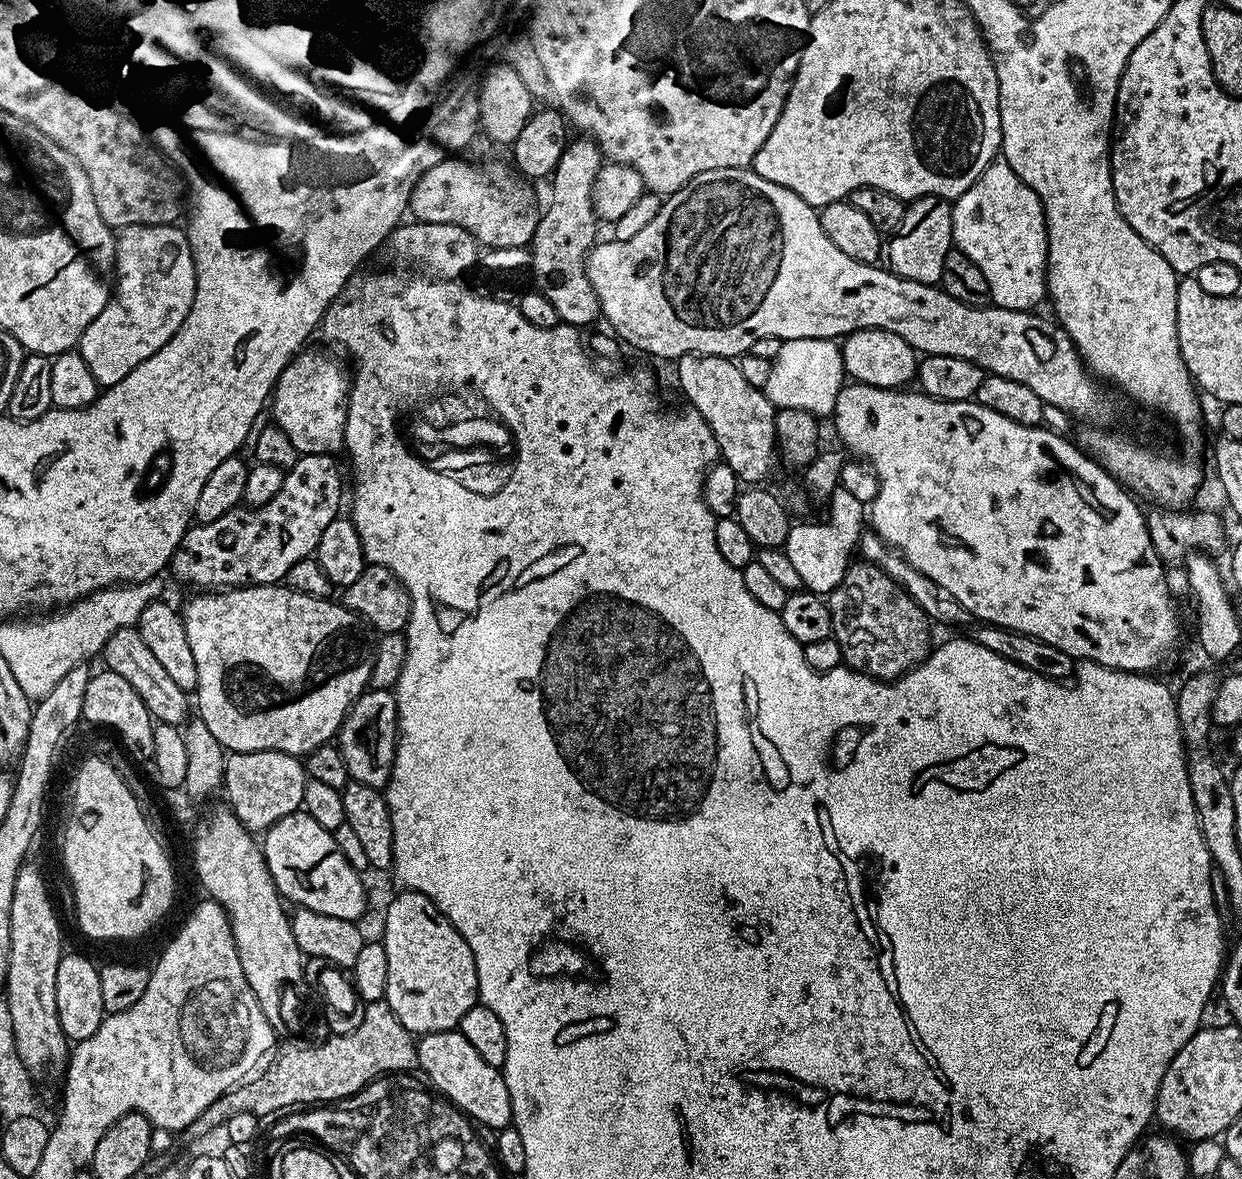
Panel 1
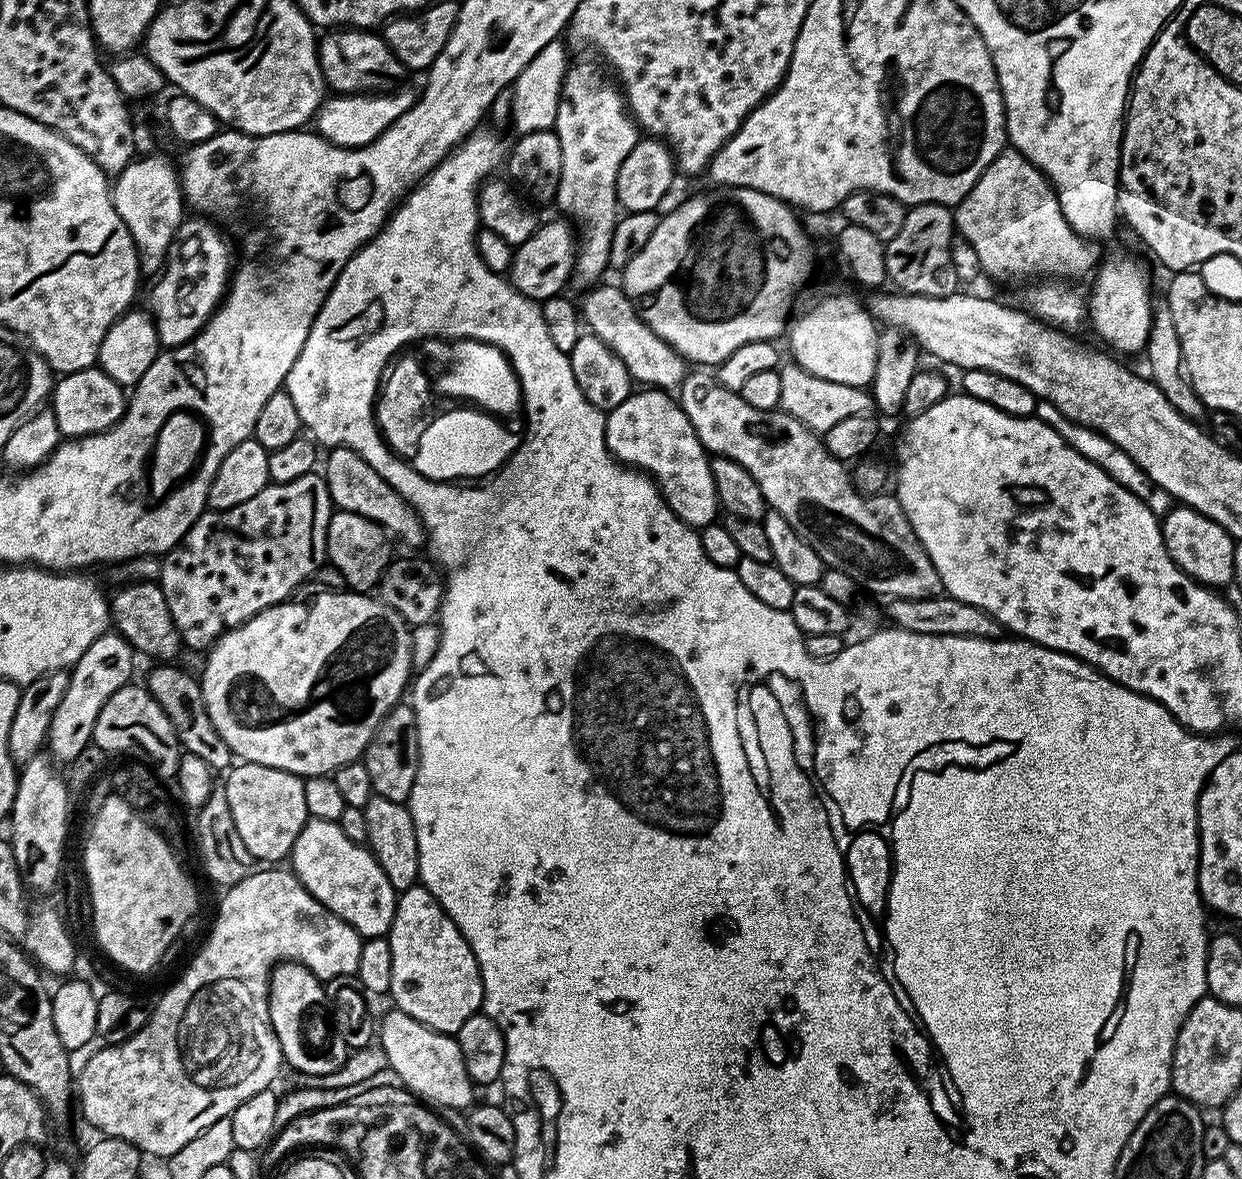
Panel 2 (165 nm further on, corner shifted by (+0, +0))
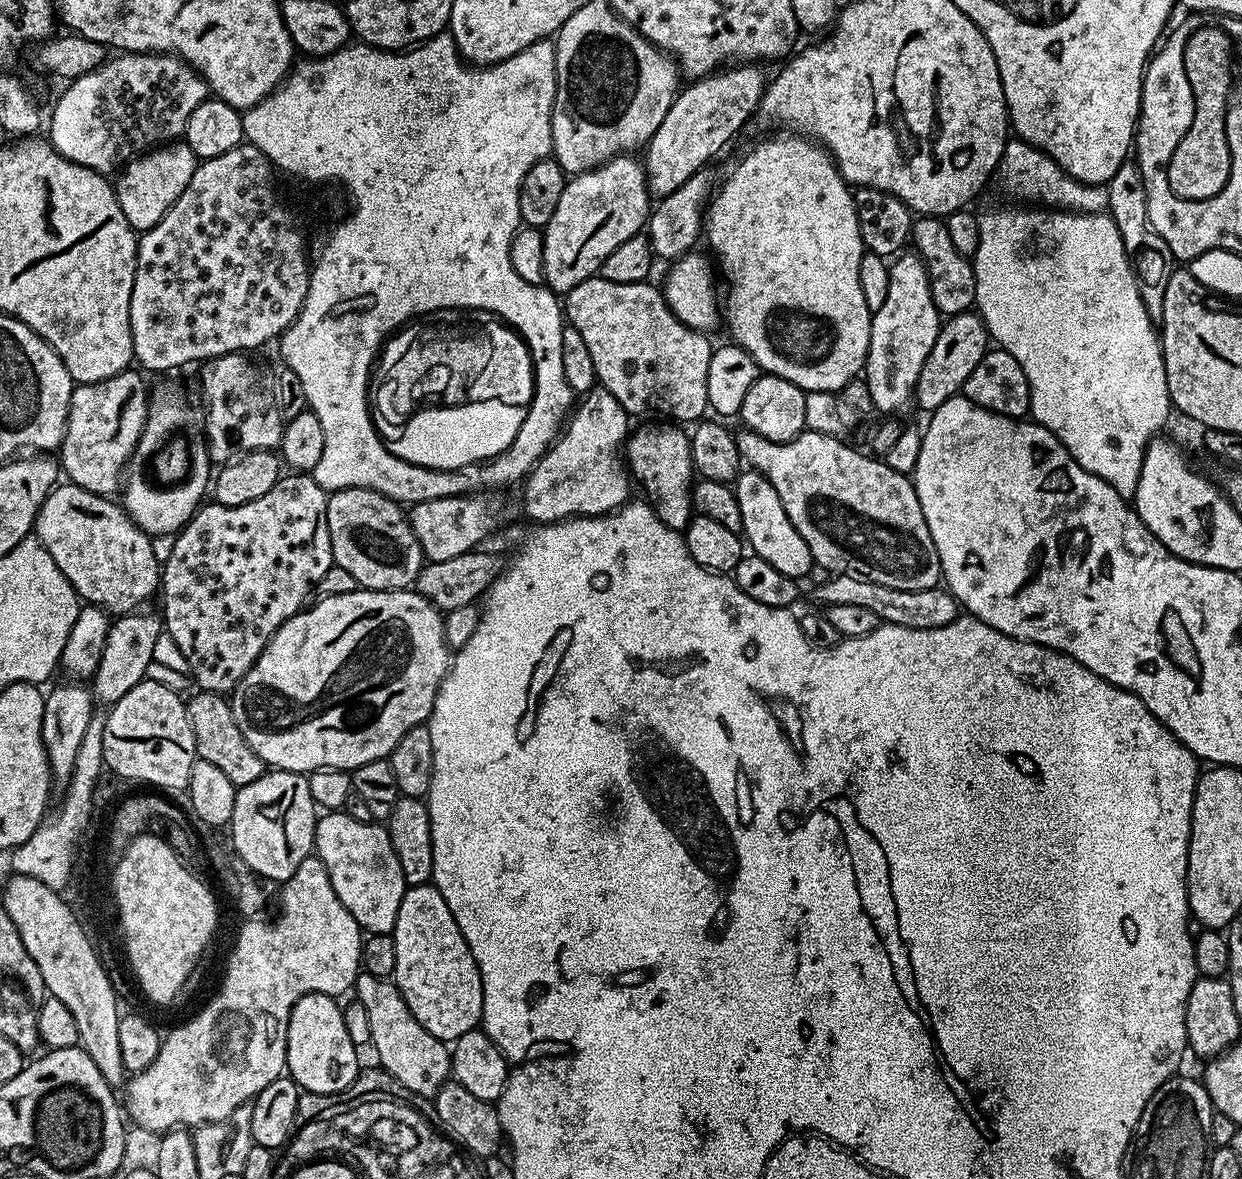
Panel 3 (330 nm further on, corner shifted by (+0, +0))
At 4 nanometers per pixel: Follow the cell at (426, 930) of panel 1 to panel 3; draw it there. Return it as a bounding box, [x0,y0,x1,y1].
[390,882,484,1042]

